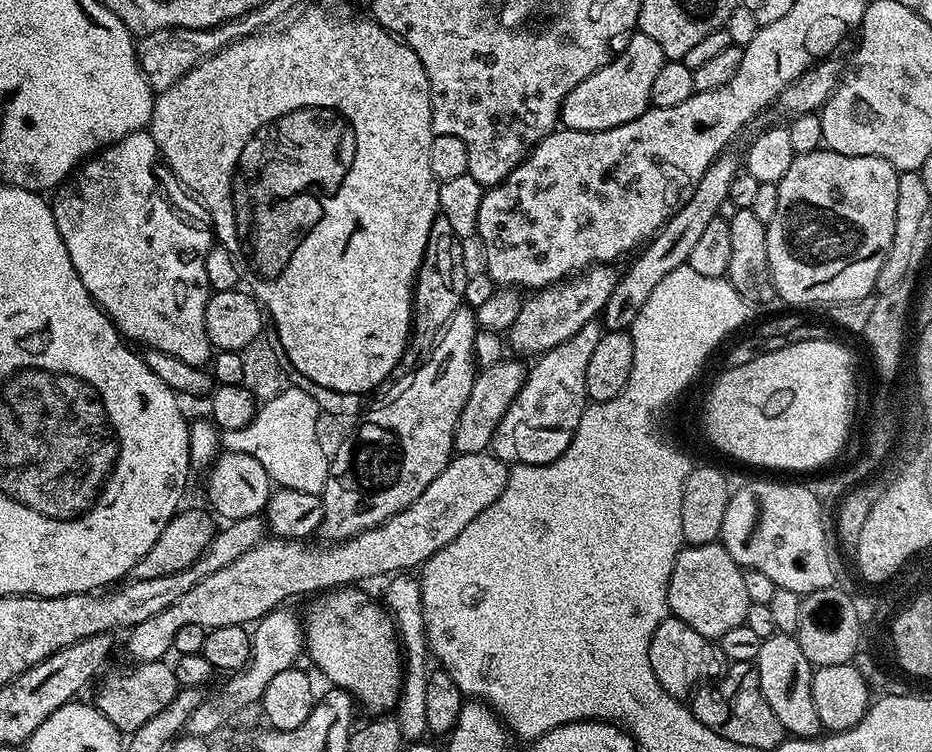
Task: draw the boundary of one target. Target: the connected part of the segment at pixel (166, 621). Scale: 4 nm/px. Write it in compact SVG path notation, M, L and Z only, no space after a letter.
M491 451L462 452L453 455L446 470L442 470L442 474L438 474L438 478L434 478L434 482L430 482L430 486L426 486L406 510L354 538L320 544L265 538L228 566L202 578L196 588L154 614L154 618L131 625L127 633L128 652L136 664L154 662L152 652L161 652L164 657L172 652L172 639L182 626L202 626L205 630L231 624L248 626L263 619L273 609L279 609L285 603L283 600L291 596L311 597L345 586L356 586L364 582L360 580L372 580L375 576L388 578L419 569L430 557L438 554L438 550L454 542L454 538L458 538L458 534L462 534L462 530L466 530L466 526L470 526L490 502L504 493L508 469L509 465Z

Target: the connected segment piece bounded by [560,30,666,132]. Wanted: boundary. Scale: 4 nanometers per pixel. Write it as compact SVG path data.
M633 31L619 54L613 55L606 66L590 74L586 82L578 82L578 86L566 94L560 107L560 124L583 132L601 132L638 118L651 105L650 89L658 70L662 70L665 63L662 46L658 46L654 38Z

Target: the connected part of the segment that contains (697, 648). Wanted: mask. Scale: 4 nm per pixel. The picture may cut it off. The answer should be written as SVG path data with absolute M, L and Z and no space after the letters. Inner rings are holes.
M671 614L660 623L658 630L654 630L654 638L650 638L650 666L654 670L654 678L658 678L662 690L666 690L671 696L677 698L691 697L692 693L701 686L719 680L729 664L730 662L724 657L724 652L719 643L698 634L698 630L686 626L686 622L682 622L678 617Z

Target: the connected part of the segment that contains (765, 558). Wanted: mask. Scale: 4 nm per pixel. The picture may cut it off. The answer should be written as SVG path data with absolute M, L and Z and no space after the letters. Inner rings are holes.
M756 480L745 488L731 493L722 518L719 543L734 558L741 569L753 568L761 572L776 588L785 588L791 592L807 594L814 590L833 587L834 570L831 568L830 551L826 548L823 533L822 512L824 508L818 498L801 484L775 484L772 480Z

